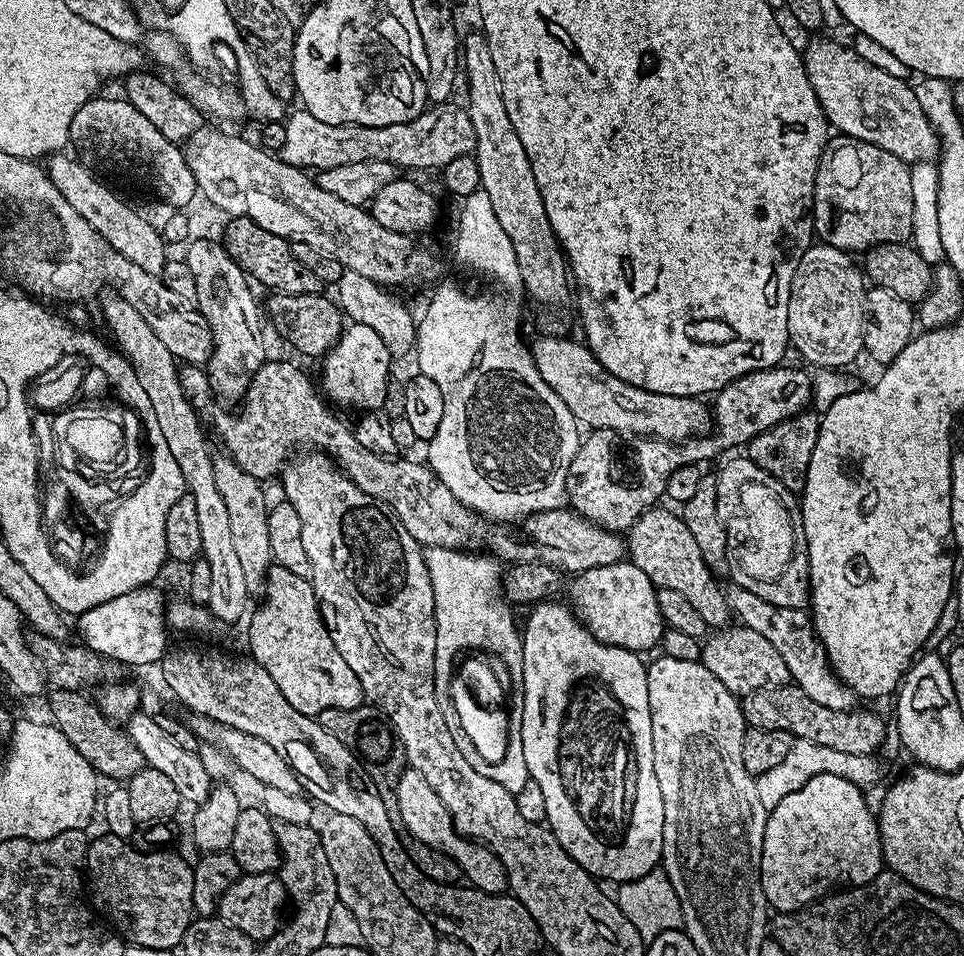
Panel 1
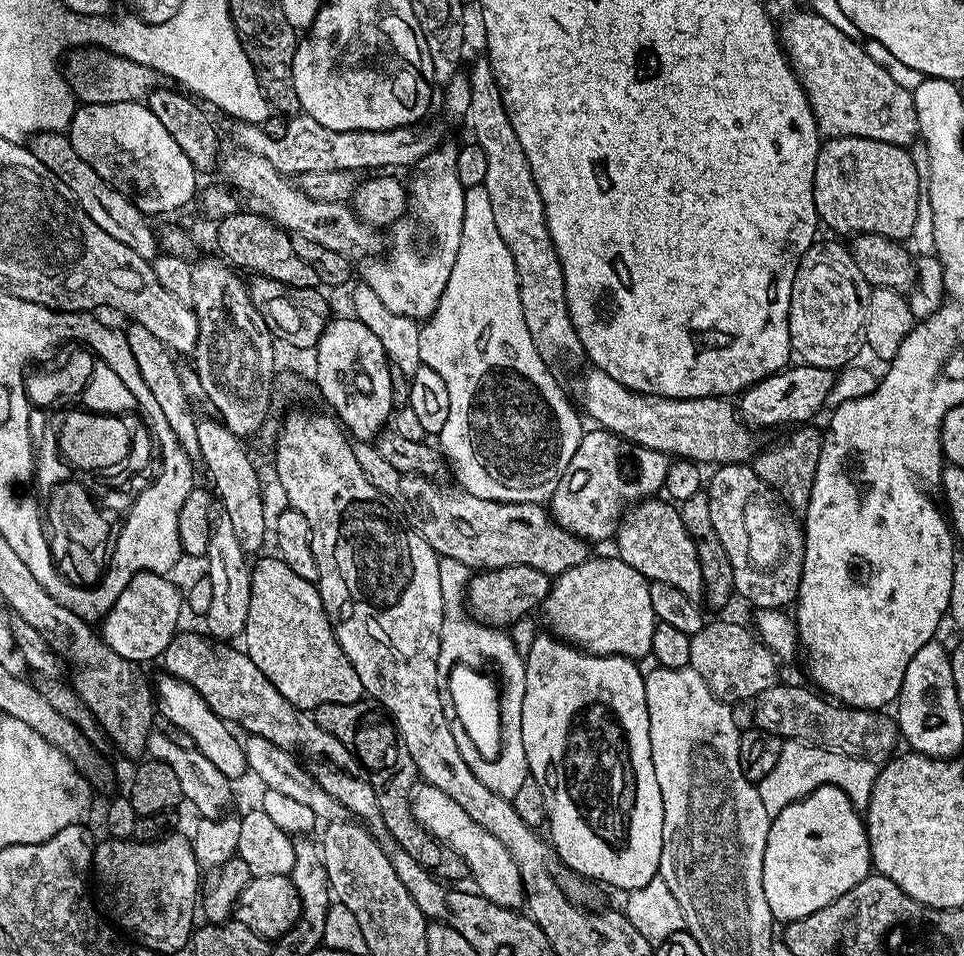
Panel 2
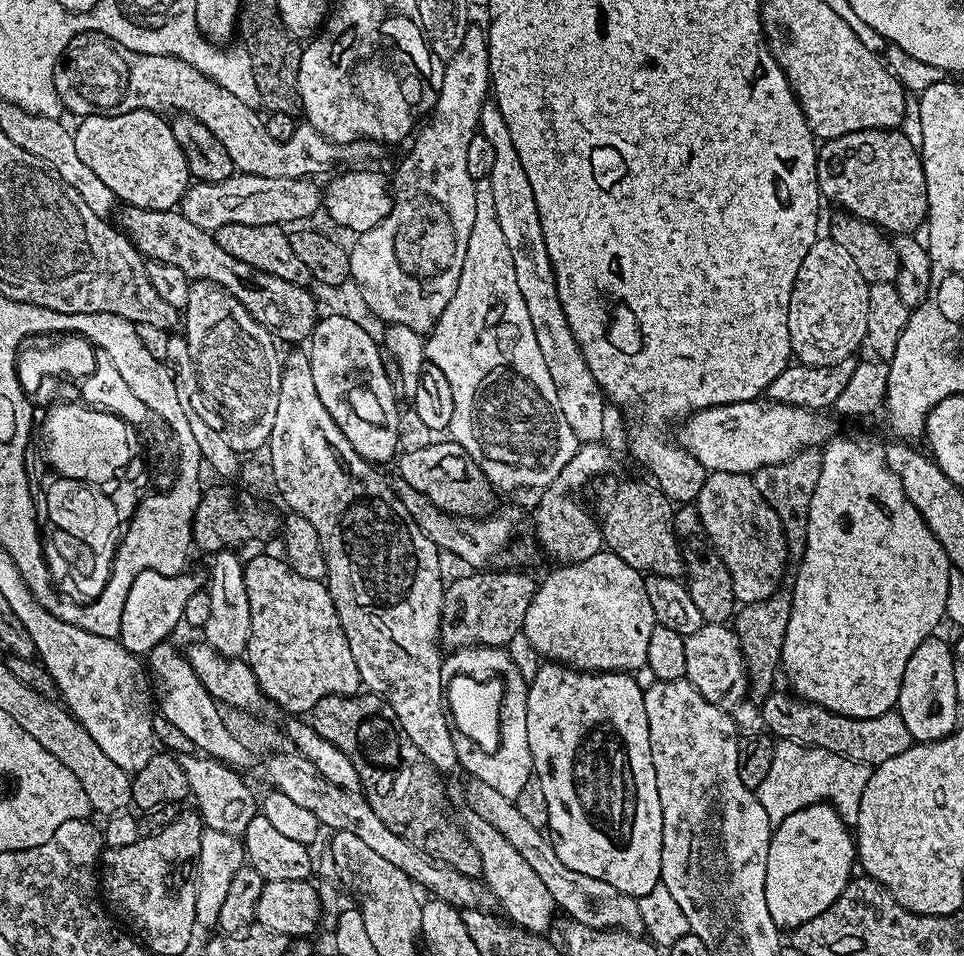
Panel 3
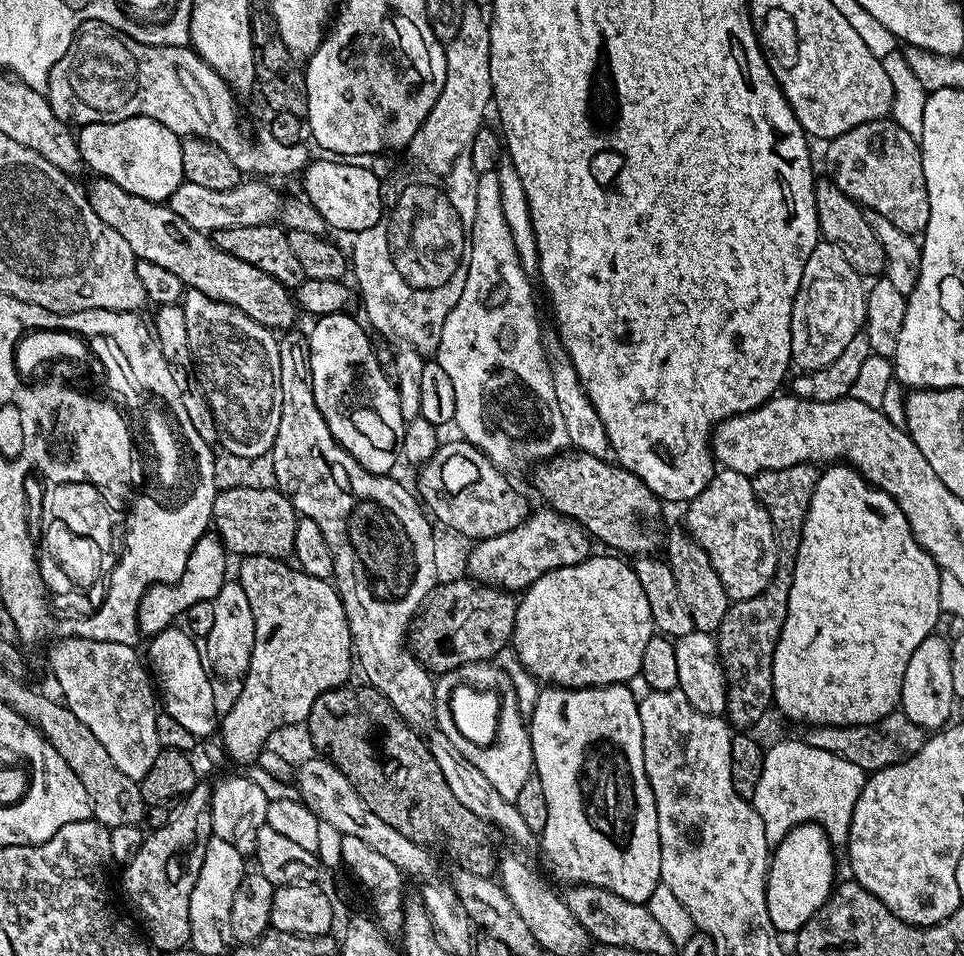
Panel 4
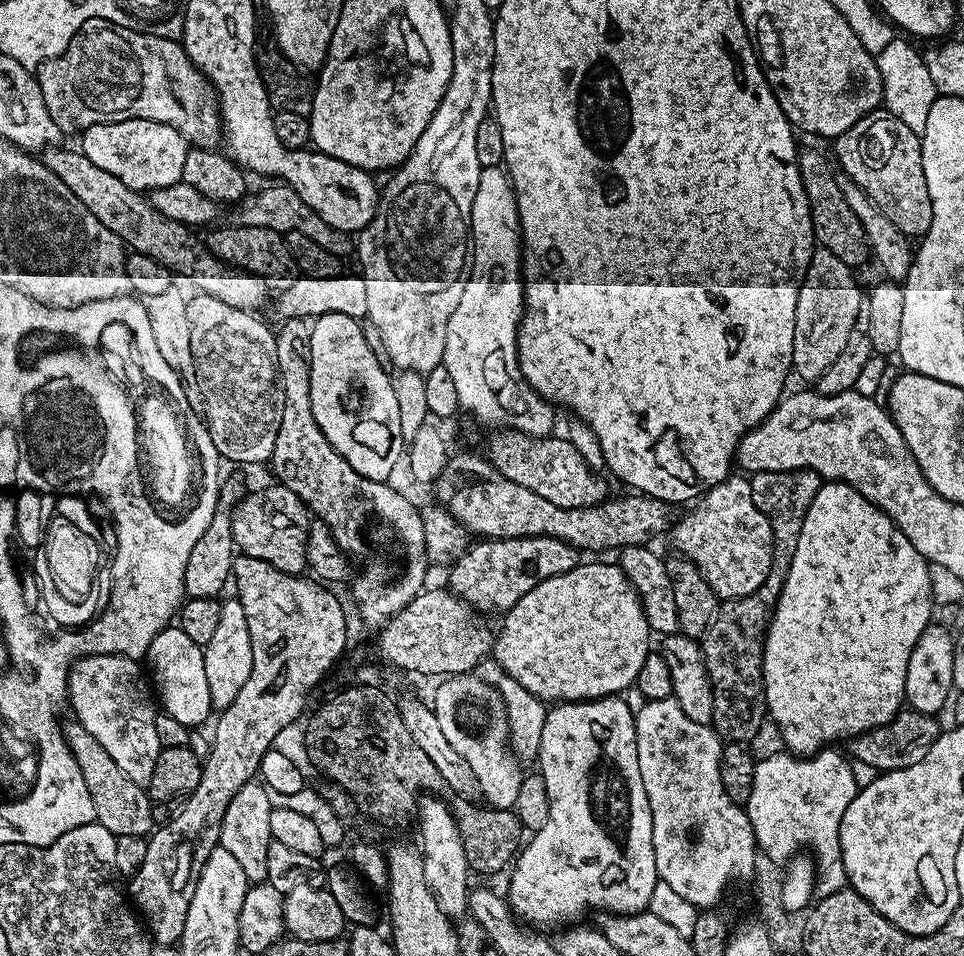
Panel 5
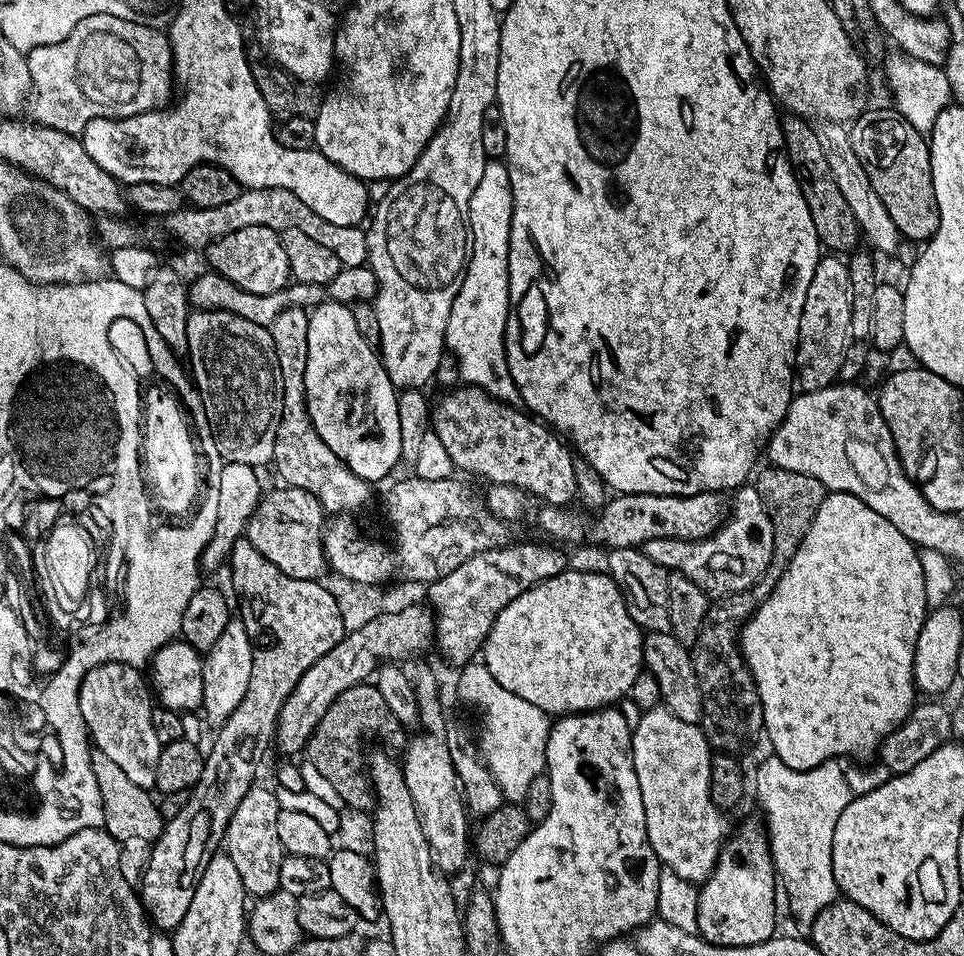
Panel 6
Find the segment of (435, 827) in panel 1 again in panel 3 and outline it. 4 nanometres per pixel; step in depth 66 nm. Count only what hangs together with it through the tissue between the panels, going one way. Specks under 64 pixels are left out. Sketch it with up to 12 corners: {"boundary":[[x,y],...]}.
{"boundary":[[464,810],[484,885],[517,928],[547,933],[558,909],[530,862]]}

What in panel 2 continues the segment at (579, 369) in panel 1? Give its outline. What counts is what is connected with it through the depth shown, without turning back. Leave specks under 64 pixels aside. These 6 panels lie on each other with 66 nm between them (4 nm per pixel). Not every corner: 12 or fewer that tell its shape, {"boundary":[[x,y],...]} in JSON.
{"boundary":[[589,367],[593,425],[697,465],[757,455],[727,399],[666,400]]}

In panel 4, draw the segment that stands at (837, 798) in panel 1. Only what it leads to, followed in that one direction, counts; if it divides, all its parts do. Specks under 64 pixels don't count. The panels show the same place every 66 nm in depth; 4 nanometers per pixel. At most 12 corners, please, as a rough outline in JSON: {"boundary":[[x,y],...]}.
{"boundary":[[800,824],[770,856],[766,910],[794,934],[831,894],[834,846]]}

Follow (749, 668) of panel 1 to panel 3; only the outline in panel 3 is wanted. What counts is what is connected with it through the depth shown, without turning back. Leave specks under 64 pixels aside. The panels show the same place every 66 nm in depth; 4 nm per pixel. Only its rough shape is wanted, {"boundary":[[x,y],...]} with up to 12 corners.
{"boundary":[[728,624],[684,637],[685,677],[721,706],[749,691]]}

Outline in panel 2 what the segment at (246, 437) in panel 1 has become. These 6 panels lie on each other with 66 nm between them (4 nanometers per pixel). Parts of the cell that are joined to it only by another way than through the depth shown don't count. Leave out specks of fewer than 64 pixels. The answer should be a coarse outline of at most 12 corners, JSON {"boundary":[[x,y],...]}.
{"boundary":[[354,449],[437,556],[553,578],[588,542],[543,505],[482,499]]}

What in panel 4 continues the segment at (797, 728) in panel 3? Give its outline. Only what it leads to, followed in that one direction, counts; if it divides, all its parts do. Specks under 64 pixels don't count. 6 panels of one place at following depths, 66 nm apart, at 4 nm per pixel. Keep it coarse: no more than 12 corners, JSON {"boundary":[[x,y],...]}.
{"boundary":[[902,710],[876,724],[818,724],[802,739],[866,774],[914,758],[925,729]]}

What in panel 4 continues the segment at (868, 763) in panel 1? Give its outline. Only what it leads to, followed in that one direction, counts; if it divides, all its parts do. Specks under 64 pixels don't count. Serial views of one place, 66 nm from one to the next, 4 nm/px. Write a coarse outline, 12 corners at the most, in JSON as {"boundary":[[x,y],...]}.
{"boundary":[[800,738],[764,753],[769,846],[800,824],[848,843],[866,773]]}

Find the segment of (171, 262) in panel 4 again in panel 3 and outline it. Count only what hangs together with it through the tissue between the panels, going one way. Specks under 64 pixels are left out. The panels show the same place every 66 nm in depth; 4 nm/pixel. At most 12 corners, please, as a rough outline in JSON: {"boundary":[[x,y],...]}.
{"boundary":[[125,207],[141,256],[238,298],[277,341],[316,329],[305,285],[226,254],[179,210]]}

